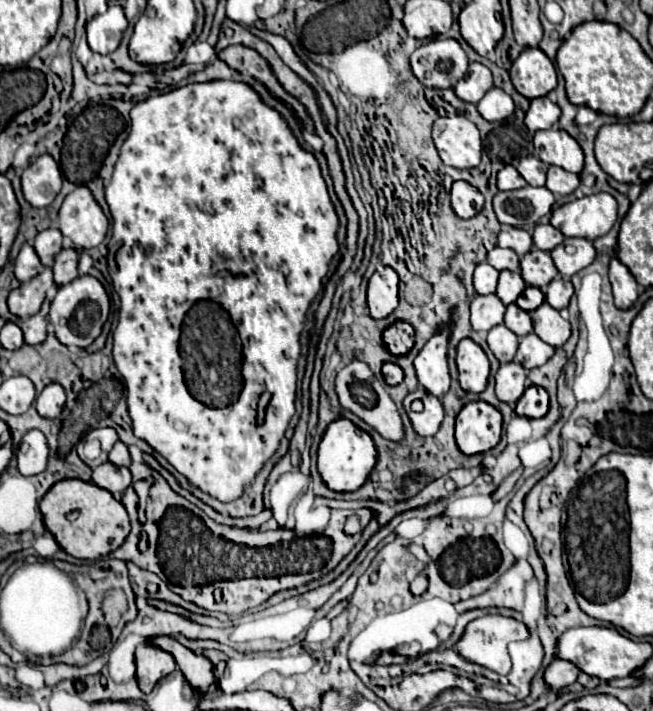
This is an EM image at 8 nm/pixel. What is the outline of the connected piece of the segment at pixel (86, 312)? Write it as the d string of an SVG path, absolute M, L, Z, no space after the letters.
M82 275L58 287L56 297L50 301L50 323L54 325L54 331L60 343L76 345L84 349L100 335L102 325L108 319L108 311L110 311L110 299L102 283L92 275Z

